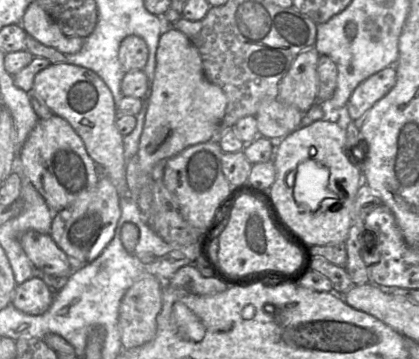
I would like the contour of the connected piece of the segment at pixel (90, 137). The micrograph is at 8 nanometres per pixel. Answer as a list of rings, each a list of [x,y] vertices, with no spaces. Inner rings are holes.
[[[67,62],[50,63],[39,71],[32,92],[40,97],[53,114],[65,119],[82,139],[89,156],[107,170],[107,176],[120,197],[128,194],[123,135],[115,125],[117,107],[105,82],[92,70]]]

